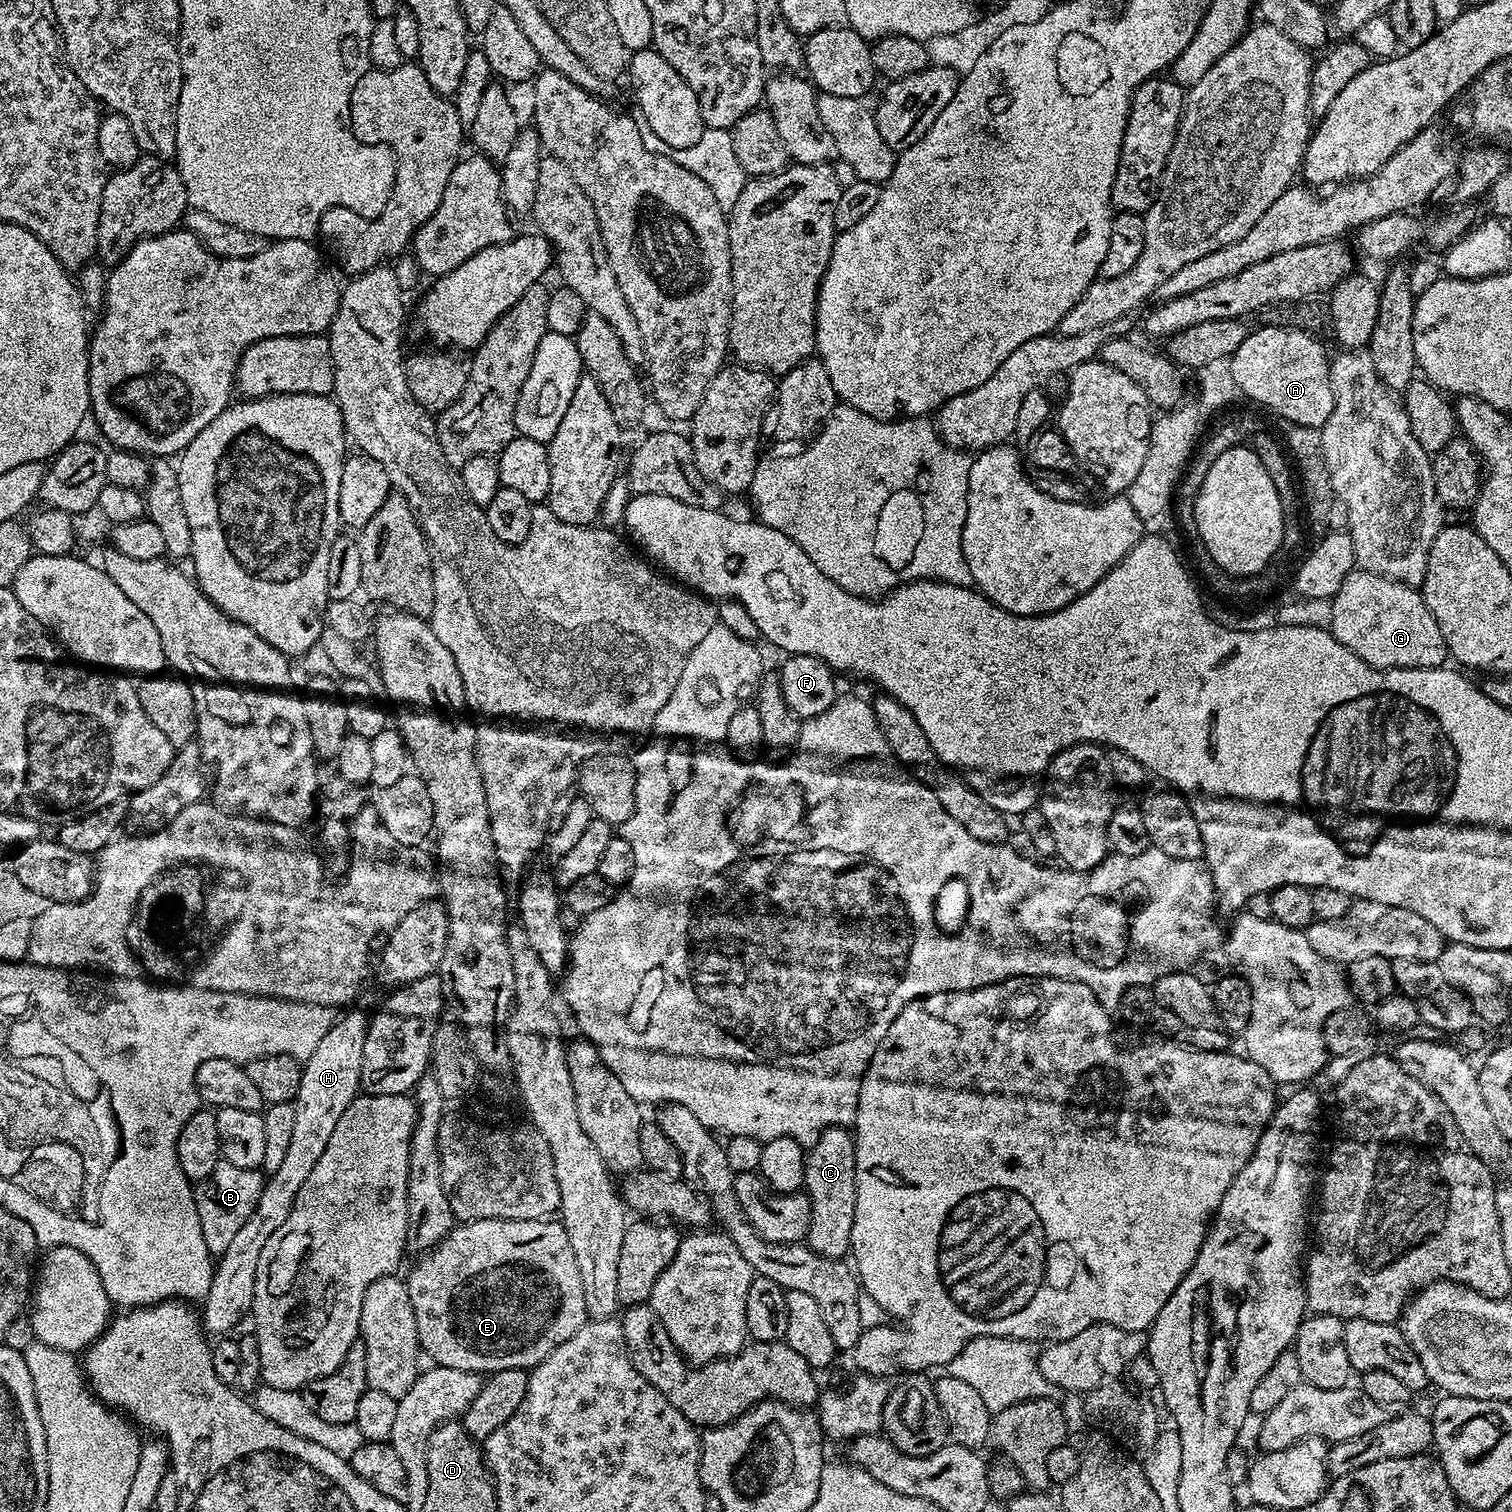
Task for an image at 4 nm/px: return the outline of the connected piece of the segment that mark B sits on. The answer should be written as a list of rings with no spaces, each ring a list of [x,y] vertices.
[[[220,1159],[218,1166],[210,1170],[205,1180],[195,1185],[194,1195],[198,1222],[202,1222],[202,1238],[206,1238],[206,1250],[210,1250],[213,1257],[218,1258],[230,1246],[234,1234],[242,1230],[246,1218],[254,1214],[254,1206],[258,1206],[258,1198],[264,1189],[266,1176],[263,1171],[255,1168],[234,1166],[230,1162]]]

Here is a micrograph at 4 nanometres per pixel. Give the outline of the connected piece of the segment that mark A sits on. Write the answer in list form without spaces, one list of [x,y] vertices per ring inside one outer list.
[[[1260,326],[1257,329],[1257,332],[1256,329],[1249,331],[1245,341],[1231,356],[1234,380],[1241,393],[1245,397],[1248,395],[1254,403],[1261,404],[1262,407],[1269,408],[1272,412],[1277,412],[1281,421],[1289,420],[1302,426],[1323,429],[1336,405],[1328,369],[1329,353],[1324,353],[1323,346],[1316,341],[1319,339],[1313,333],[1271,326]]]

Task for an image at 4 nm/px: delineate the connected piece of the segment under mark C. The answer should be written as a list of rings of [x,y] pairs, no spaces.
[[[847,1127],[827,1128],[807,1149],[804,1161],[803,1191],[810,1202],[810,1230],[806,1237],[809,1248],[831,1260],[844,1260],[849,1255],[852,1243],[850,1230],[854,1226],[854,1202],[856,1201],[856,1138]]]

